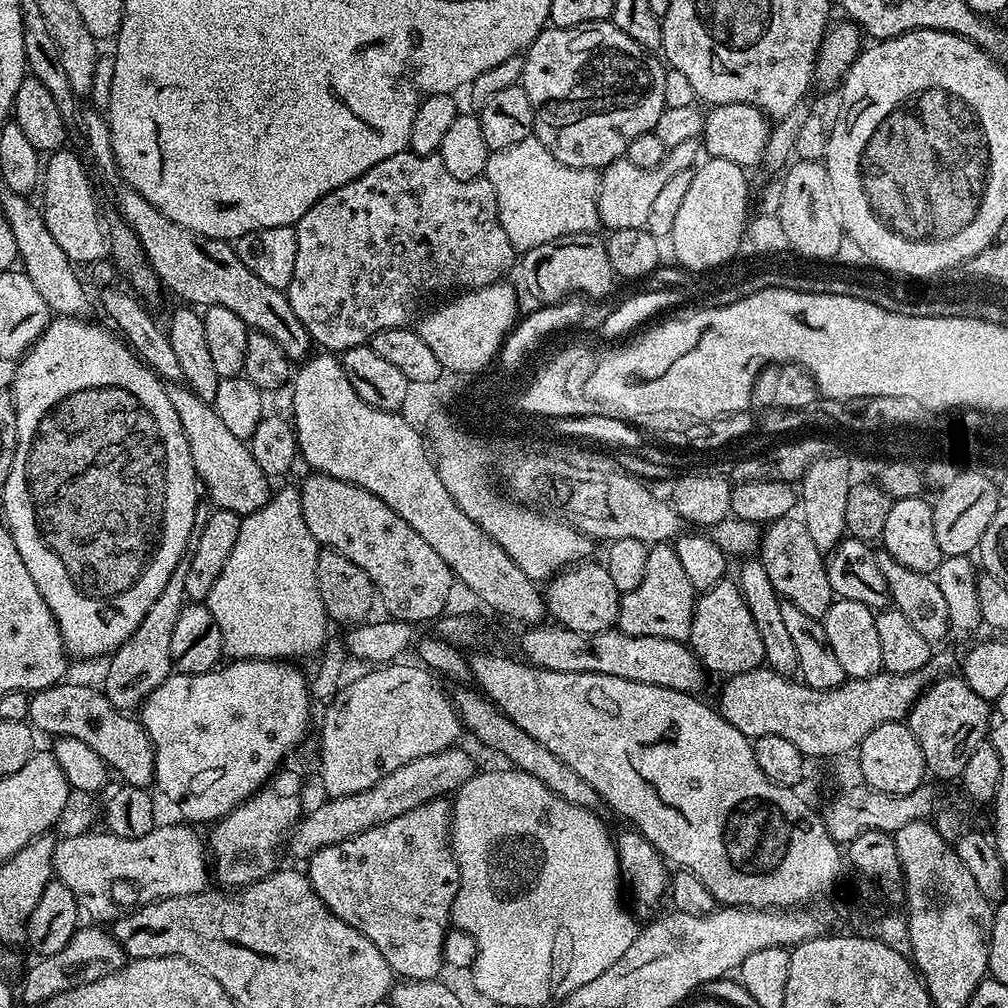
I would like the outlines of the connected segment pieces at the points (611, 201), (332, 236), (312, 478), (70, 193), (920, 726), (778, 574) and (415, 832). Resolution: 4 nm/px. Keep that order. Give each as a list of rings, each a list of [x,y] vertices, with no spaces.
[[[696,140],[681,142],[680,145],[667,149],[663,162],[653,168],[634,166],[634,162],[626,158],[607,164],[599,173],[600,189],[596,195],[601,225],[608,230],[634,230],[644,227],[646,218],[650,218],[654,201],[657,200],[658,193],[662,191],[662,185],[670,178],[674,178],[674,174],[687,172],[697,163],[696,148],[698,152]]]
[[[405,150],[378,162],[366,174],[346,182],[346,186],[338,186],[330,194],[326,194],[302,218],[295,224],[296,237],[298,238],[298,255],[294,261],[294,278],[290,278],[290,286],[286,290],[290,307],[294,314],[298,314],[298,322],[306,326],[313,345],[322,347],[332,354],[343,354],[348,348],[358,348],[367,345],[378,330],[387,328],[403,328],[409,323],[412,315],[417,315],[416,307],[420,304],[423,296],[432,296],[435,292],[452,292],[457,290],[475,290],[485,288],[491,284],[503,281],[508,271],[513,271],[514,261],[518,253],[513,248],[510,238],[506,238],[506,230],[502,230],[502,222],[498,218],[498,202],[494,194],[494,186],[490,186],[487,178],[479,180],[463,180],[454,178],[454,174],[437,170],[437,172],[412,172],[411,151]]]
[[[321,472],[308,474],[298,491],[306,530],[314,534],[317,544],[333,548],[350,558],[354,566],[366,570],[376,588],[379,603],[384,603],[389,617],[419,626],[423,620],[435,622],[445,615],[444,607],[452,596],[454,585],[450,566],[446,566],[446,562],[442,562],[436,551],[422,539],[422,534],[418,534],[410,522],[394,514],[382,498],[370,494],[370,490],[362,490]]]
[[[69,150],[51,153],[42,164],[42,192],[44,188],[44,204],[42,211],[46,230],[58,246],[62,246],[62,254],[76,266],[91,266],[103,261],[108,256],[106,228],[100,225],[100,208],[96,205],[96,192],[92,189],[92,180],[84,169],[84,164]]]
[[[948,674],[943,678],[931,684],[924,689],[924,693],[917,698],[912,709],[906,717],[908,729],[918,738],[918,746],[922,746],[922,758],[924,759],[925,769],[932,772],[940,780],[955,781],[966,770],[966,761],[969,760],[970,754],[982,743],[985,743],[986,737],[990,732],[990,704],[974,690],[959,675]]]
[[[799,515],[783,516],[763,529],[758,559],[781,601],[798,606],[798,610],[810,614],[810,618],[823,621],[834,599],[826,556],[814,546],[814,538],[810,538],[810,530],[806,530]]]
[[[437,798],[406,814],[398,814],[398,818],[390,818],[390,822],[382,822],[382,826],[374,826],[346,842],[326,846],[307,861],[306,875],[318,898],[322,898],[324,905],[342,918],[342,922],[354,926],[354,930],[370,938],[393,973],[404,980],[435,980],[441,975],[440,967],[444,968],[446,964],[444,935],[450,928],[460,881],[460,867],[446,835],[451,814],[451,803]]]

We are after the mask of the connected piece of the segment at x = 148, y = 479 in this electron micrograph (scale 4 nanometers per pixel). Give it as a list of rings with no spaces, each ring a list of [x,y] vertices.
[[[84,318],[53,319],[47,330],[36,339],[35,344],[20,357],[15,365],[15,368],[17,367],[16,377],[12,380],[10,391],[18,414],[18,454],[14,454],[14,467],[10,470],[10,478],[2,481],[2,488],[4,488],[4,516],[8,519],[6,527],[12,533],[14,546],[18,546],[18,554],[22,554],[22,562],[26,562],[26,570],[30,570],[30,578],[34,578],[34,586],[38,586],[38,594],[42,594],[46,606],[50,606],[50,610],[58,622],[58,630],[64,639],[65,649],[73,657],[104,655],[104,657],[107,657],[115,652],[118,646],[122,646],[122,642],[126,642],[126,638],[130,638],[130,634],[134,634],[134,630],[138,630],[138,622],[142,622],[142,618],[146,618],[146,610],[150,610],[150,606],[154,606],[154,598],[158,598],[158,594],[162,594],[162,590],[166,590],[166,582],[169,580],[170,574],[174,574],[174,566],[178,566],[178,562],[185,559],[186,553],[189,551],[190,530],[194,526],[194,518],[196,517],[198,477],[194,470],[194,462],[190,458],[190,446],[186,442],[186,434],[182,430],[182,423],[178,420],[178,414],[175,413],[174,407],[172,407],[167,397],[165,383],[151,368],[145,365],[144,361],[133,352],[132,348],[111,327],[108,327],[109,329],[103,328],[100,324],[87,324],[88,322]]]

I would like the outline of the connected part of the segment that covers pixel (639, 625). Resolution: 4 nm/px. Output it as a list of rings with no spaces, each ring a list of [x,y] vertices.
[[[671,543],[653,544],[648,550],[646,574],[642,577],[642,583],[620,597],[616,619],[619,631],[646,638],[687,641],[697,595],[696,588],[690,586],[690,578],[678,559],[675,547]]]

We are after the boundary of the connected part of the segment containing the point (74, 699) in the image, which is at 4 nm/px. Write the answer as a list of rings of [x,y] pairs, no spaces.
[[[61,682],[54,687],[44,688],[40,692],[33,693],[29,699],[28,714],[29,723],[40,733],[40,731],[50,734],[51,737],[62,736],[66,738],[79,738],[86,742],[98,758],[102,758],[108,764],[113,773],[121,776],[124,784],[129,784],[135,788],[151,789],[153,787],[156,771],[154,770],[154,750],[150,738],[146,734],[143,724],[139,719],[130,717],[123,711],[109,702],[103,694],[103,691],[87,688],[84,684],[68,684]]]

